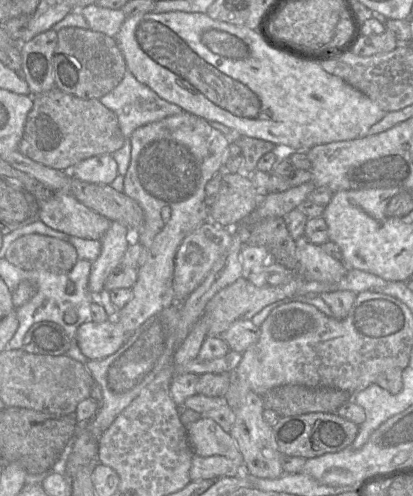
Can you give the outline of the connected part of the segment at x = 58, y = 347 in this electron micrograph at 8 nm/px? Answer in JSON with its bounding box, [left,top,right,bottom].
[22,321,71,356]

